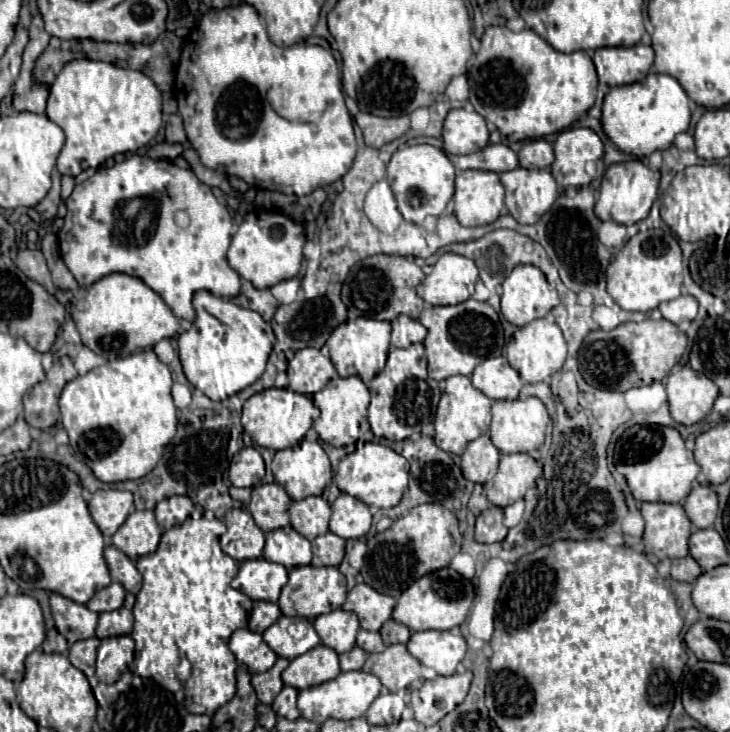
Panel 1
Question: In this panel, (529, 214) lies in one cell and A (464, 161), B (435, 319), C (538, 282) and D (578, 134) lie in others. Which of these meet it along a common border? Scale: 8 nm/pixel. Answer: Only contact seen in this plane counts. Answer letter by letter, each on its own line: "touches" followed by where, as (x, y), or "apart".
A: touches (509, 170)
B: apart
C: apart
D: touches (555, 179)

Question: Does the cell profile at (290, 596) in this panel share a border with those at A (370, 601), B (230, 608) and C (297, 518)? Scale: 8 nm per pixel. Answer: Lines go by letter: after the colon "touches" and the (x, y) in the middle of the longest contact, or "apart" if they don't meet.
A: touches (345, 599)
B: apart
C: apart

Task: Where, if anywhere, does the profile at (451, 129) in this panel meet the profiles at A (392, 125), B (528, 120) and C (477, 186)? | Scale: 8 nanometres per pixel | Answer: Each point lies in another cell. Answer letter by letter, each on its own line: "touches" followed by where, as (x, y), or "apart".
A: apart
B: touches (479, 113)
C: apart

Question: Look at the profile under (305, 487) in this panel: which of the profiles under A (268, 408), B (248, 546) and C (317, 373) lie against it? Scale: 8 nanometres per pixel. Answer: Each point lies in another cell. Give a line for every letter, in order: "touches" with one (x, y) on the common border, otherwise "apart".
A: touches (292, 445)
B: apart
C: apart

